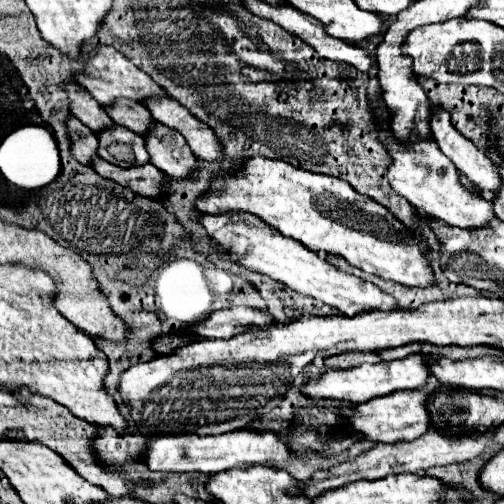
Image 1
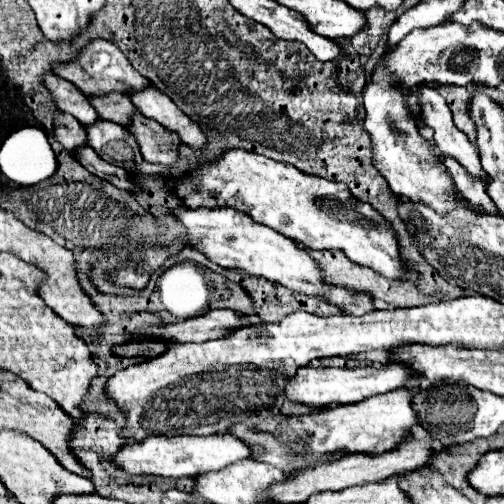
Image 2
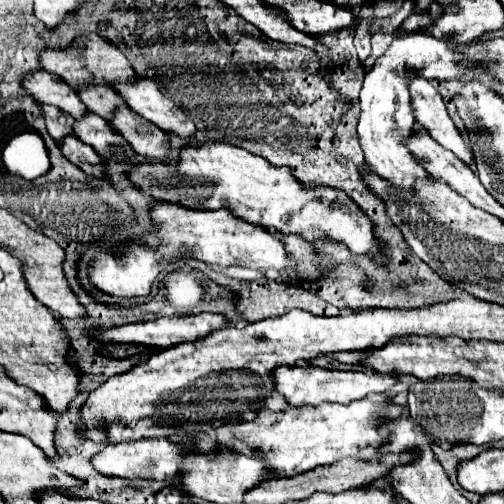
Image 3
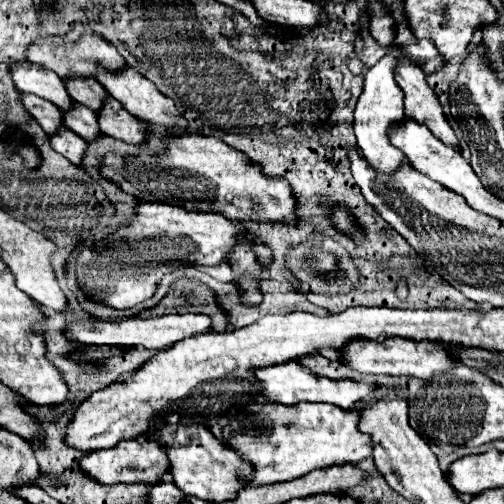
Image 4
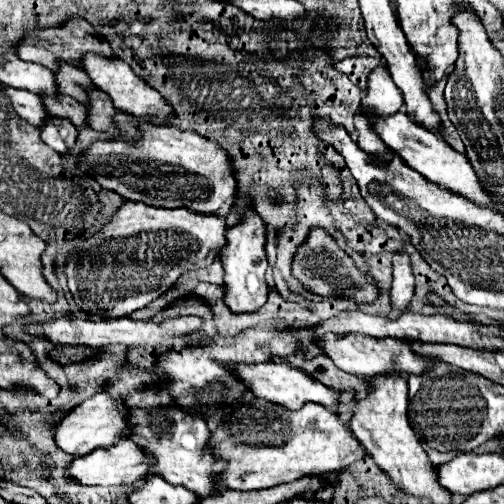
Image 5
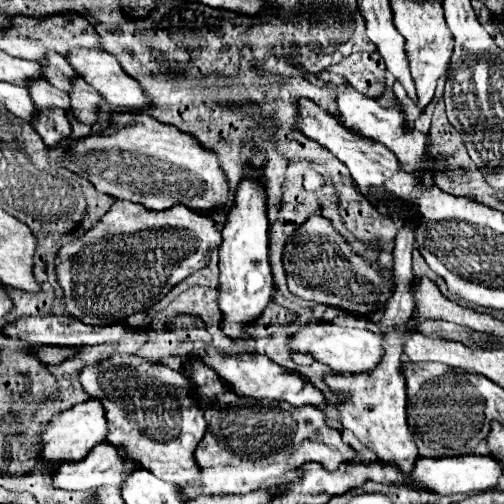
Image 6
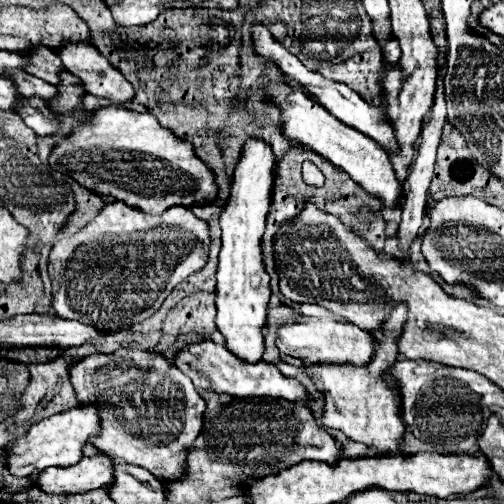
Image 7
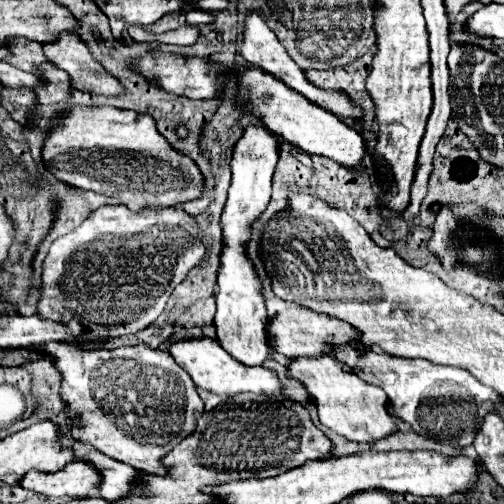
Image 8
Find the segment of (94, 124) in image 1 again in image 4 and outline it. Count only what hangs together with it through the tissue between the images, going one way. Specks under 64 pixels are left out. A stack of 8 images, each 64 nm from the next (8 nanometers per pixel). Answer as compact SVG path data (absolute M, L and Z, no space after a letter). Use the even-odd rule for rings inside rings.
M32 62L14 64L12 78L20 92L50 100L64 112L74 108L74 100L68 96L66 82L60 80L56 72L48 72L46 68L40 68L40 64L32 64Z

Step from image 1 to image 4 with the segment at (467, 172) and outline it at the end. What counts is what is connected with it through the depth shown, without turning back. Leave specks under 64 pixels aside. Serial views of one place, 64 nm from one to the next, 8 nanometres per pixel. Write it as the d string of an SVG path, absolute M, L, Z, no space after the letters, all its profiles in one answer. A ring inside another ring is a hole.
M404 64L404 68L396 72L396 80L400 80L400 88L404 88L406 94L406 116L418 124L424 124L444 144L460 150L456 132L450 126L436 92L428 86L424 72L420 72L416 64Z

